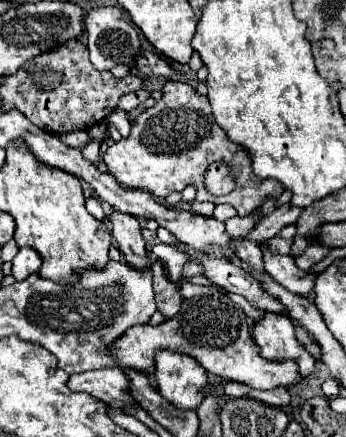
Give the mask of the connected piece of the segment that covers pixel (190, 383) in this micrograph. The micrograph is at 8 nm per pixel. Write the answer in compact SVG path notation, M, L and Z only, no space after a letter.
M155 354L157 392L179 410L197 410L205 398L207 372L185 354Z

